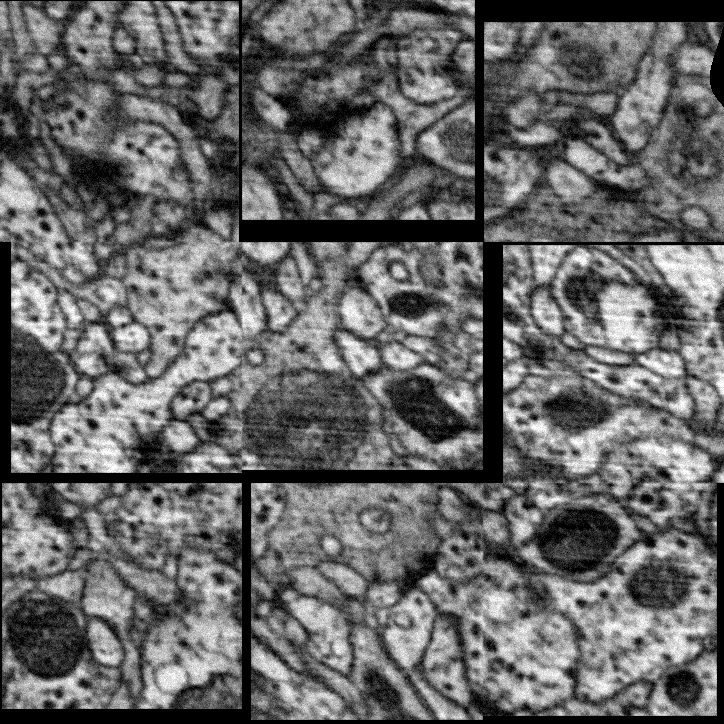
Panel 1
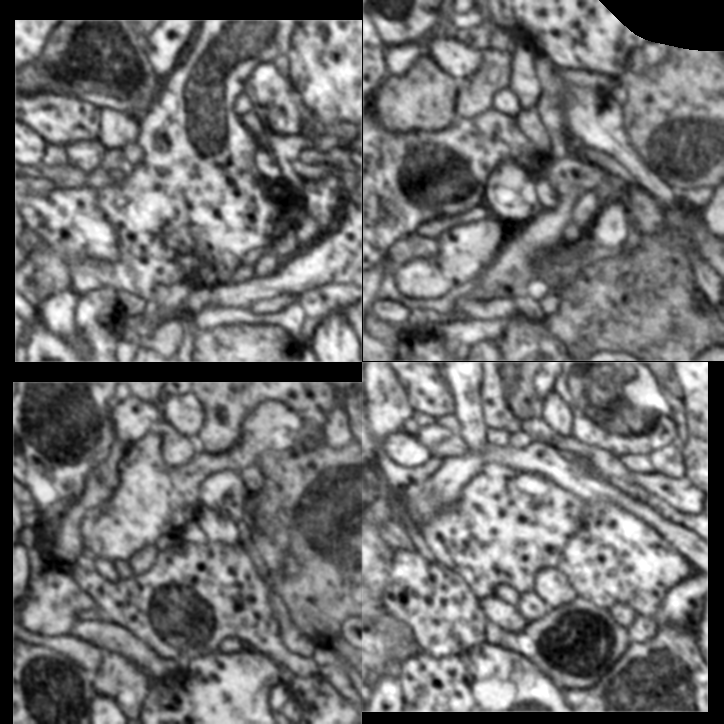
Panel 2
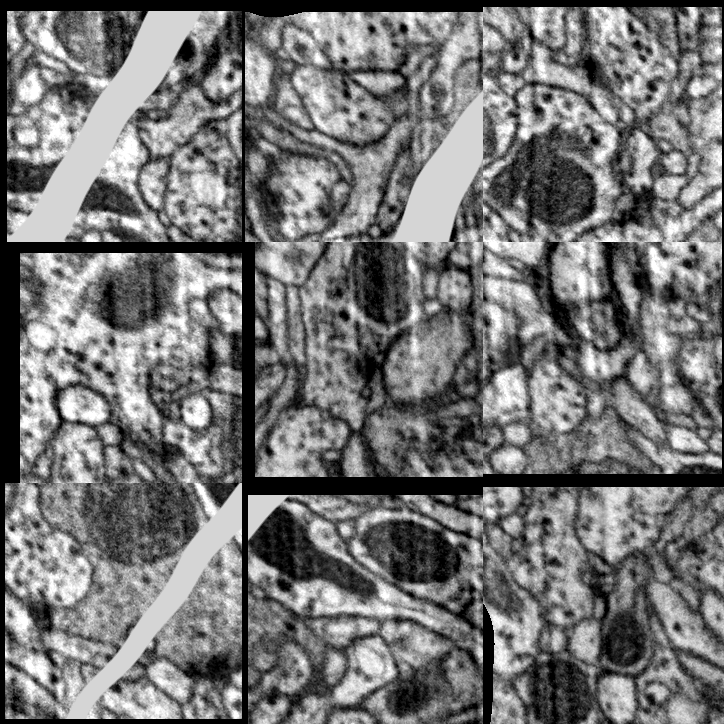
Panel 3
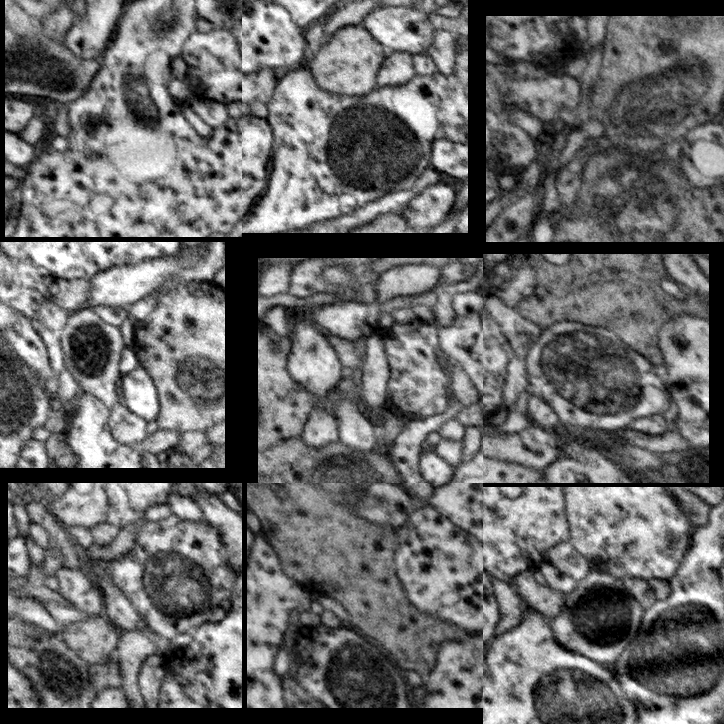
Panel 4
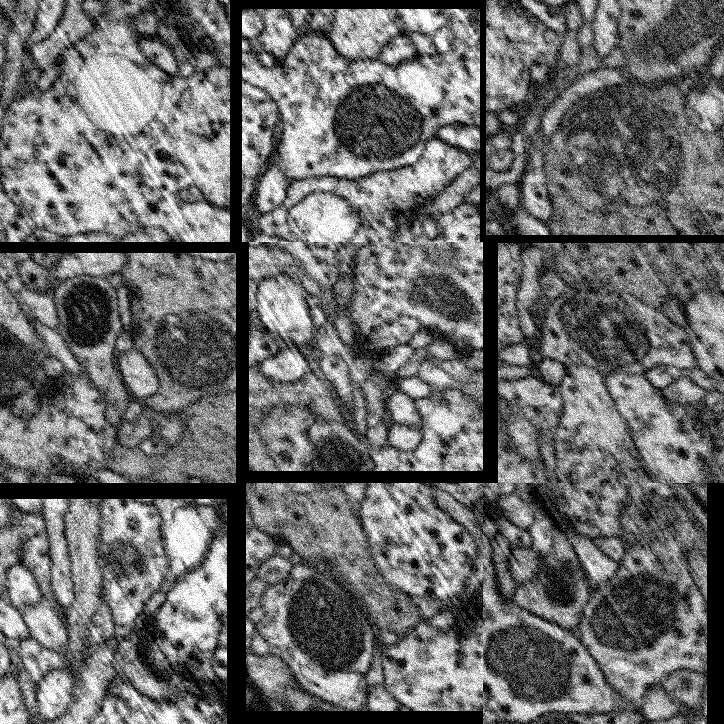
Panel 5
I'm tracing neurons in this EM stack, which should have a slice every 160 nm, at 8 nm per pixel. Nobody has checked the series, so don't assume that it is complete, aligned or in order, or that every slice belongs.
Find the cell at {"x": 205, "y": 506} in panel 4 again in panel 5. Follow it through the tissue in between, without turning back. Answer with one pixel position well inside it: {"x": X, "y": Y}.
{"x": 188, "y": 530}

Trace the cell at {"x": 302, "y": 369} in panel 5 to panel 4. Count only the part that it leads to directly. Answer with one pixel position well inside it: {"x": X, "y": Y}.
{"x": 320, "y": 430}

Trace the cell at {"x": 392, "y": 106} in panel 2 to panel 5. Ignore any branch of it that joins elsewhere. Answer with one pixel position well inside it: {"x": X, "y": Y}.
{"x": 362, "y": 26}

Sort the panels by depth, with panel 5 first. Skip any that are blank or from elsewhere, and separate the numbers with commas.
5, 4, 2, 1, 3

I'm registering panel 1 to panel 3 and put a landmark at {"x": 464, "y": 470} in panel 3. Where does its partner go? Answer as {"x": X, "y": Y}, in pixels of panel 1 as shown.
{"x": 351, "y": 131}

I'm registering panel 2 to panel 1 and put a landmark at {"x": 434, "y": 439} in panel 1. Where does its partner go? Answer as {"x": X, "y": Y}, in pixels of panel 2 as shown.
{"x": 442, "y": 526}

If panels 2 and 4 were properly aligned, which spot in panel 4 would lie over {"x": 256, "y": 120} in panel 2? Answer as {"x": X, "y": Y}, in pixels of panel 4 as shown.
{"x": 189, "y": 96}

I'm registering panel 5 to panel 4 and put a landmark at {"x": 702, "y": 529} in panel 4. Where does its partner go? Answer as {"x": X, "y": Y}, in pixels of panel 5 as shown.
{"x": 659, "y": 494}

